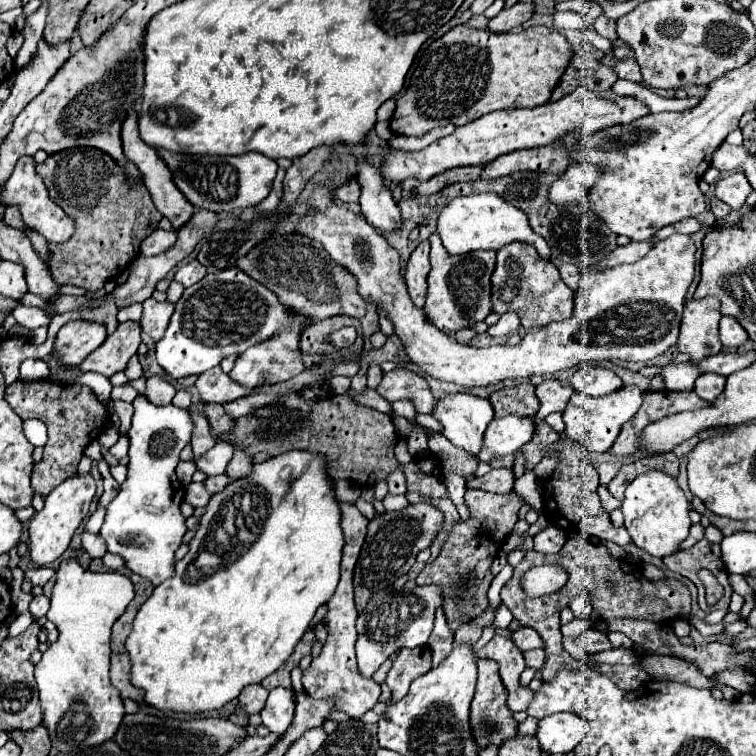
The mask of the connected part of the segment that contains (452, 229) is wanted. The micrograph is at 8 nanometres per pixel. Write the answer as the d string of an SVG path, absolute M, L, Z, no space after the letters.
M491 192L459 196L451 200L439 214L437 234L449 254L469 254L475 250L499 250L501 246L511 242L529 242L541 257L547 259L551 257L551 250L545 240L535 232L531 232L527 214L513 208L507 200Z

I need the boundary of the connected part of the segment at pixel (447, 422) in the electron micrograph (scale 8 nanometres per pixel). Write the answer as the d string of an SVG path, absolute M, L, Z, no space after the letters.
M447 394L443 400L439 400L433 416L443 424L443 436L447 436L451 444L463 448L465 452L479 456L485 428L493 418L493 408L489 400L473 396L473 394Z

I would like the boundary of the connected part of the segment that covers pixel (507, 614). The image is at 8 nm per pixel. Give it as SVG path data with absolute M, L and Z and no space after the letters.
M501 602L500 607L496 611L494 624L497 628L506 629L513 620L513 615L507 607Z

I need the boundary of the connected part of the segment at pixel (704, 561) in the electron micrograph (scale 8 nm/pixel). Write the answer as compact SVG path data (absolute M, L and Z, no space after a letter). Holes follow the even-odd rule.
M703 538L695 546L687 548L687 550L681 550L679 554L673 554L669 558L663 558L663 564L669 570L673 570L673 572L677 572L677 574L681 574L685 578L689 578L697 586L697 590L699 590L699 608L703 612L713 612L713 610L729 606L733 590L731 590L728 573L725 572L725 566L723 566L723 560L721 560L719 544L711 544L709 540ZM699 568L709 568L715 574L715 578L719 580L719 584L725 588L723 598L715 606L709 606L705 602L705 588L703 588L701 580L697 578Z

